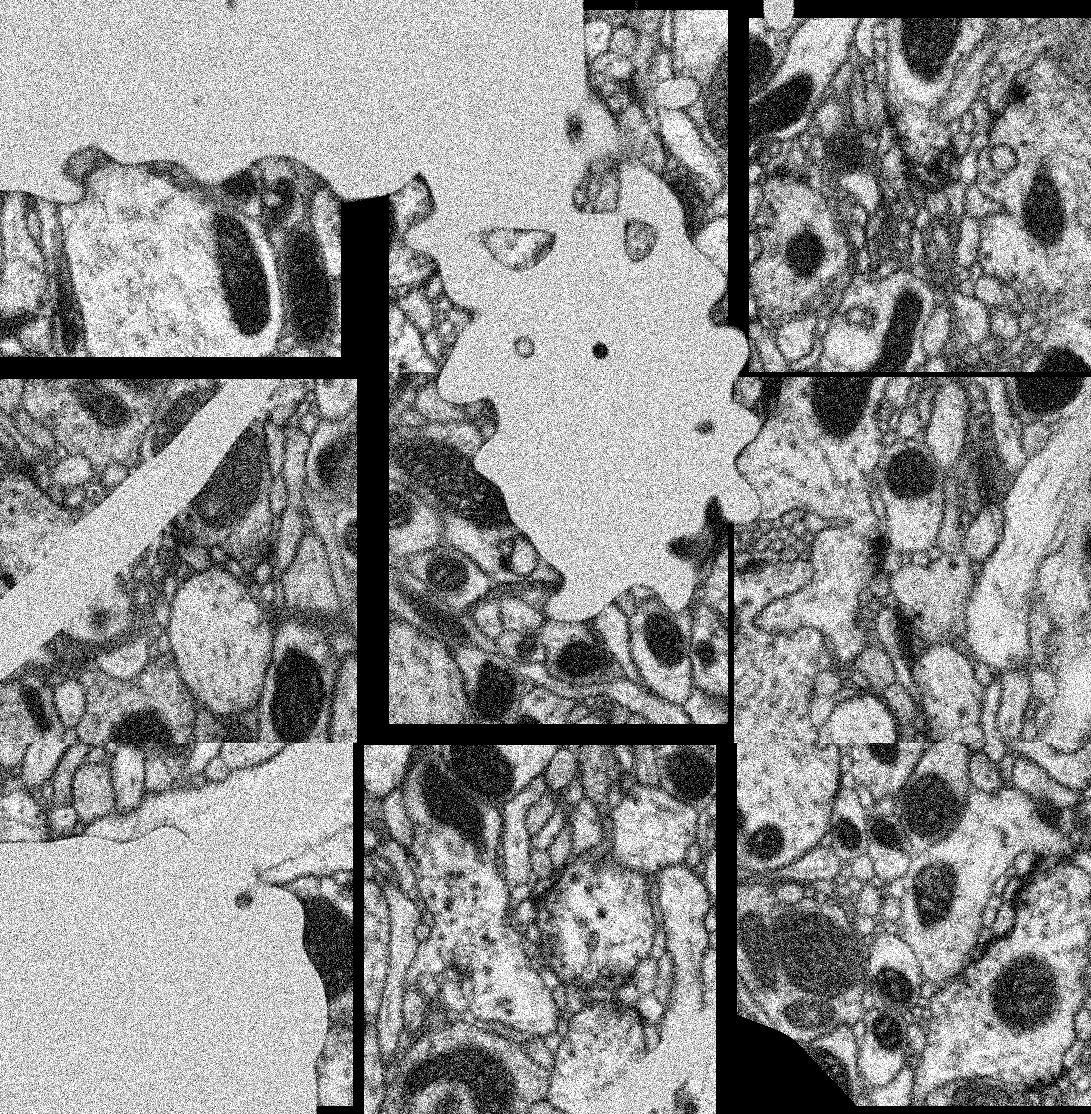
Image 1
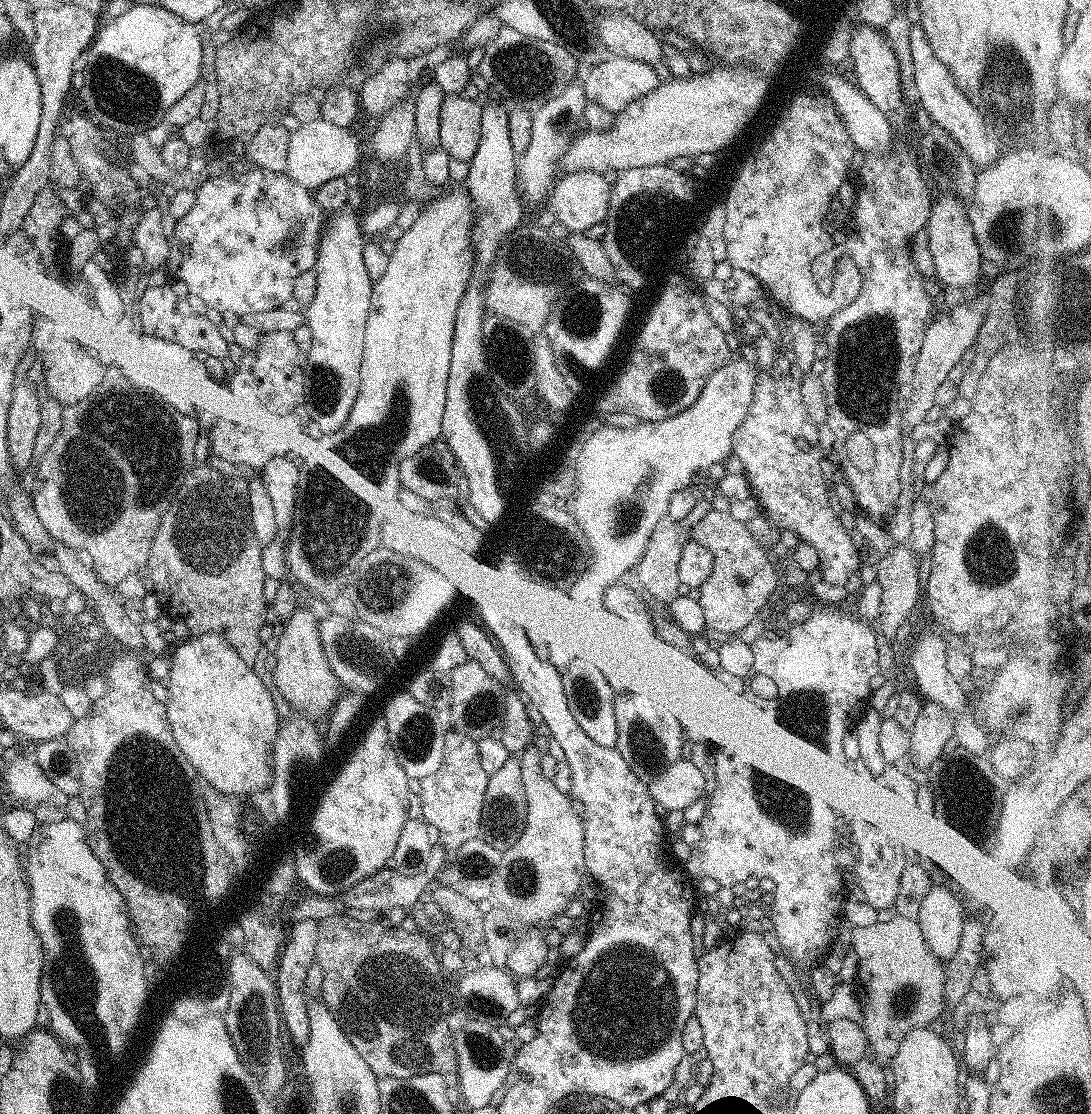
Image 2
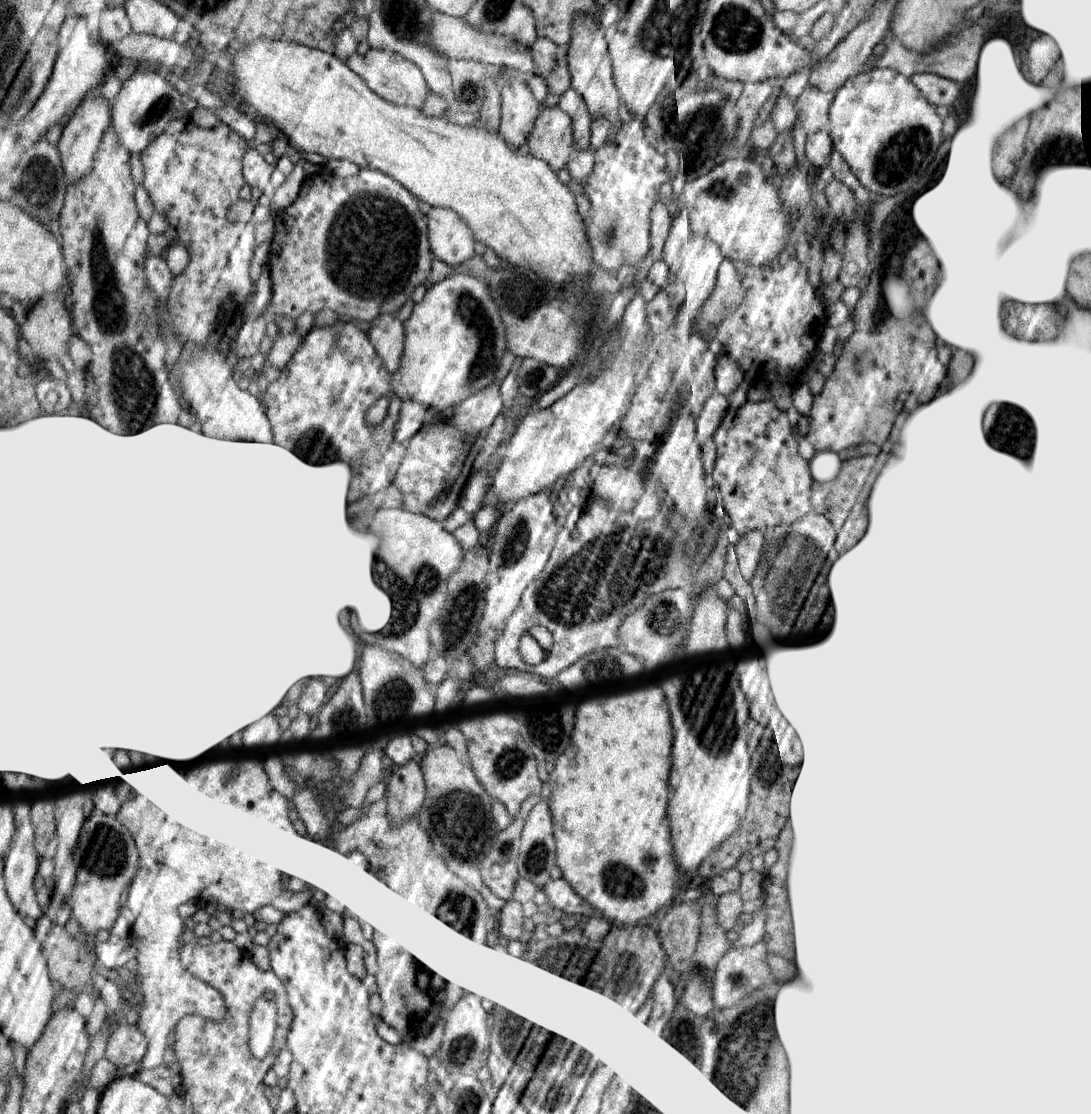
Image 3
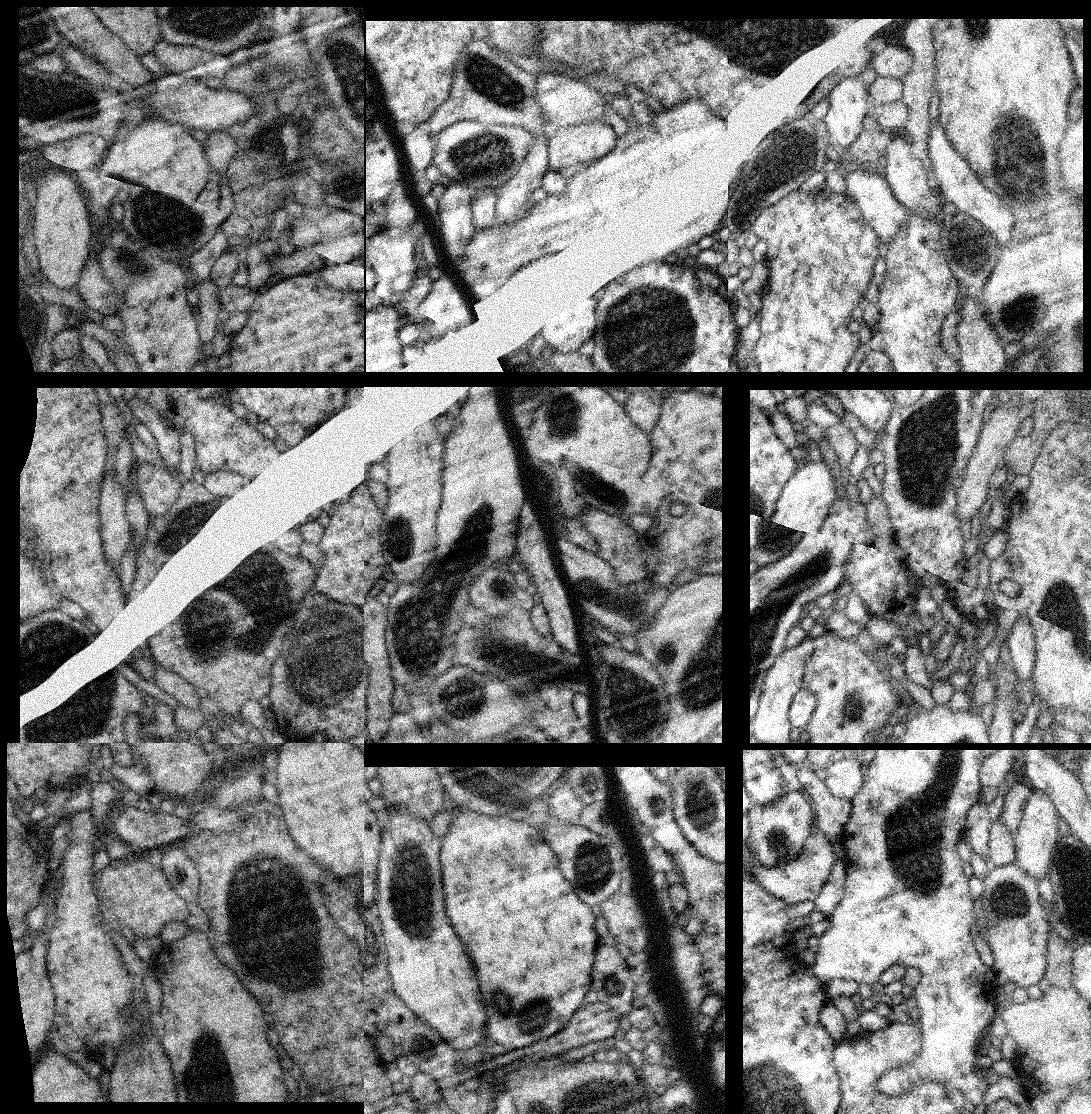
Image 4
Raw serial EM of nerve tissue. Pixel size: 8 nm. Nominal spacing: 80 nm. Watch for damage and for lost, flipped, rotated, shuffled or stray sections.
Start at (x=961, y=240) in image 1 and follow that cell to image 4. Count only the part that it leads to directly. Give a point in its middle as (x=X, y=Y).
(x=1022, y=644)

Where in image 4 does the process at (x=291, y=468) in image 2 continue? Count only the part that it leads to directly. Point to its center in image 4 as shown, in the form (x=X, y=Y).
(x=372, y=614)

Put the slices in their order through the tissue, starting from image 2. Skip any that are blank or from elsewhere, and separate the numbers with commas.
2, 4, 1, 3

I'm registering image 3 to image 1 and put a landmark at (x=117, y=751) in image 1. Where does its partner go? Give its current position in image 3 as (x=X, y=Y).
(x=531, y=104)

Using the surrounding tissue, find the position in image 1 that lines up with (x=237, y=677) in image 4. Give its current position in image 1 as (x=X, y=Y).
(x=107, y=446)

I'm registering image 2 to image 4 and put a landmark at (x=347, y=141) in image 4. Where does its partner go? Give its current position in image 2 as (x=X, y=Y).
(x=333, y=45)

